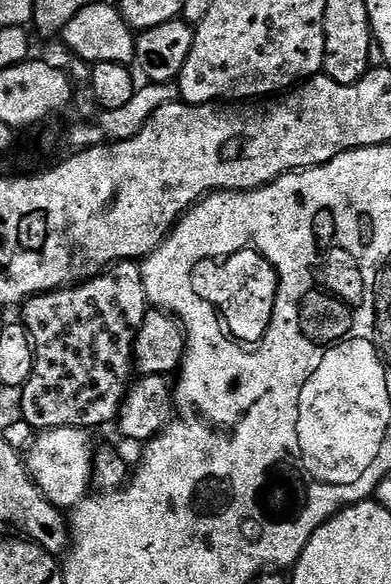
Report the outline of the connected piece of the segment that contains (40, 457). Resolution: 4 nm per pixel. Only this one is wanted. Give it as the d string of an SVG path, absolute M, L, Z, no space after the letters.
M57 427L41 432L25 452L24 462L32 481L38 486L40 493L44 493L48 501L52 501L52 505L73 509L87 498L92 487L96 450L96 443L90 440L90 435L89 430L81 427Z

